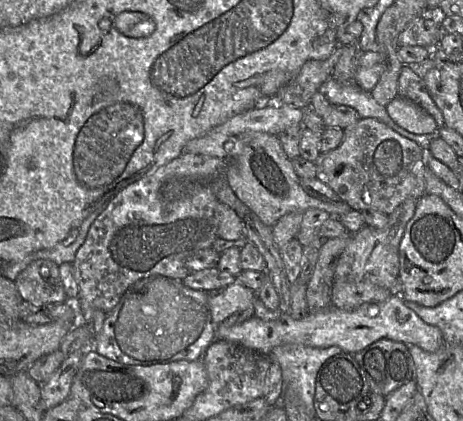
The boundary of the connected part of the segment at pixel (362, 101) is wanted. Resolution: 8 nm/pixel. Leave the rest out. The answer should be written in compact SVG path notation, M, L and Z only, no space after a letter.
M333 77L329 78L319 91L331 105L346 105L357 111L360 118L375 118L400 135L415 141L424 150L429 150L431 141L439 137L439 132L430 134L414 134L397 125L388 115L386 107L377 103L371 93L364 91L356 84L341 84Z

